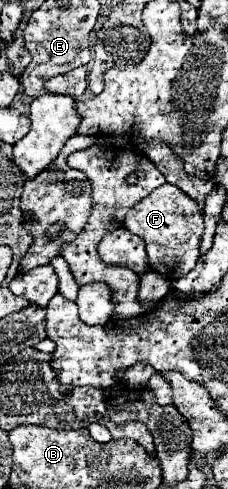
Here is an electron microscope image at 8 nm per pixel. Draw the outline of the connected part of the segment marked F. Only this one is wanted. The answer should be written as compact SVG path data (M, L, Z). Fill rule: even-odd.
M162 184L160 188L156 188L150 196L128 210L124 218L124 228L132 234L138 234L146 242L150 268L154 272L160 272L168 280L178 280L196 266L198 244L204 232L202 208L180 188L170 184Z

